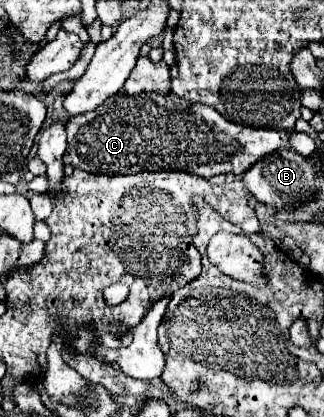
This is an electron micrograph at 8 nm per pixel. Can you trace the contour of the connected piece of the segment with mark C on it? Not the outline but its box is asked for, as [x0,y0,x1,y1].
[64,55,288,179]

